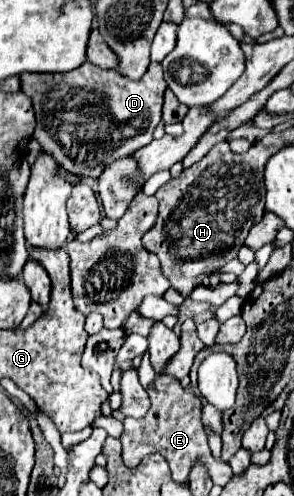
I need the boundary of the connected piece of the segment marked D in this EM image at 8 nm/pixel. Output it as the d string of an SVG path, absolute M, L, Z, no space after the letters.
M84 62L78 70L66 74L20 74L20 88L32 98L36 114L34 138L40 142L42 150L68 172L98 178L98 174L102 174L114 158L132 154L152 142L152 132L162 120L166 80L162 76L162 66L156 62L150 62L148 72L140 80L130 80L118 70L102 70L90 62Z

